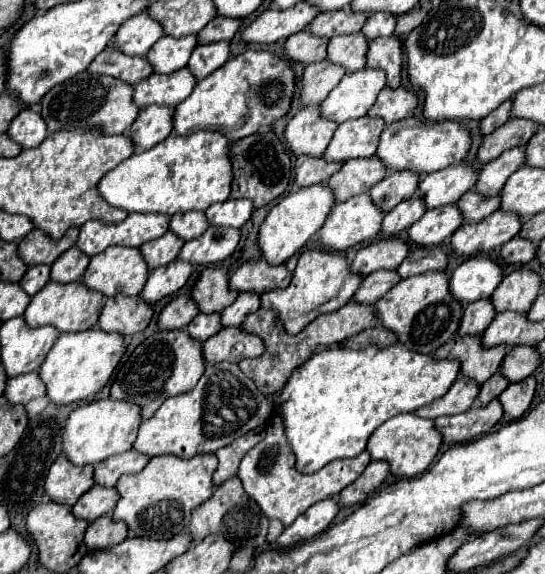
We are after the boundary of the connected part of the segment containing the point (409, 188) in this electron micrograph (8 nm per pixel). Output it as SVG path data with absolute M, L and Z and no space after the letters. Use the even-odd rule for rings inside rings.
M395 171L395 173L389 173L385 179L381 179L377 185L373 185L369 195L371 195L373 203L377 207L381 207L383 213L387 213L401 201L409 199L417 191L417 183L419 183L417 173Z

